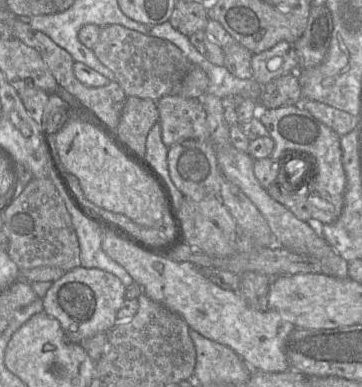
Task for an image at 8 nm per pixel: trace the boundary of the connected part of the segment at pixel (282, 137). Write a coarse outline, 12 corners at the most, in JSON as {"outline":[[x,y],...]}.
{"outline":[[300,105],[263,109],[271,159],[313,157],[268,194],[310,225],[334,223],[346,188],[341,137]]}

